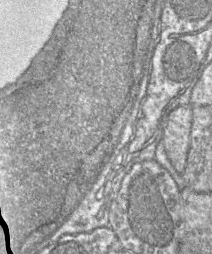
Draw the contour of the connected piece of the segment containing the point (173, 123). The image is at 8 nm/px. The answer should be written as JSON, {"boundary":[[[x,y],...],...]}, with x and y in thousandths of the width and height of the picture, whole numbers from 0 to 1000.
{"boundary":[[[854,417],[816,429],[769,512],[764,559],[788,614],[849,689],[863,685],[896,579],[906,421]]]}

